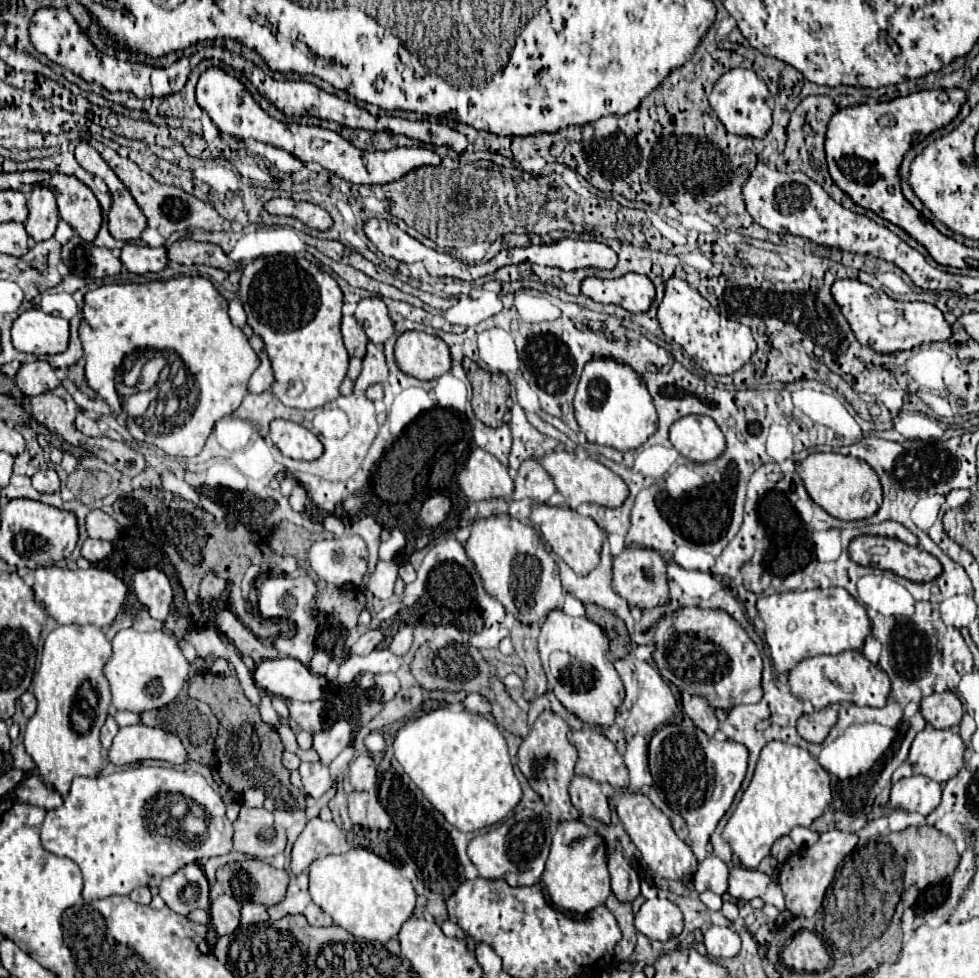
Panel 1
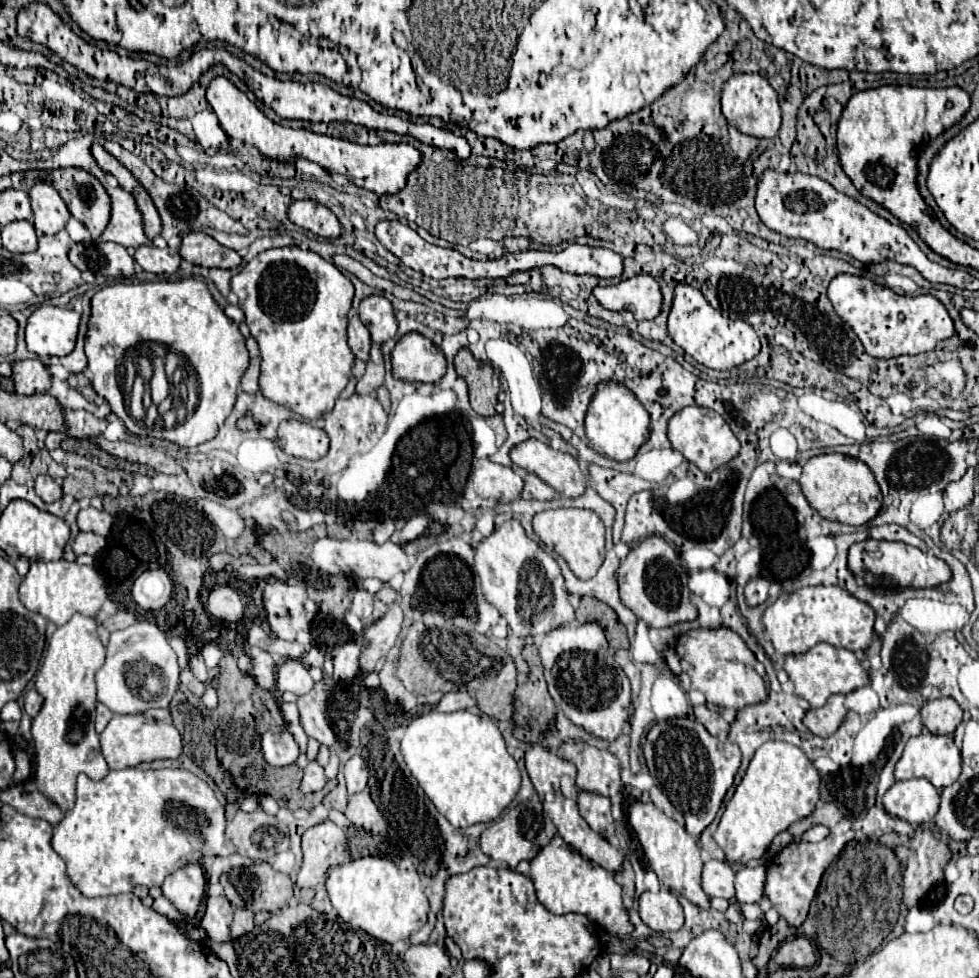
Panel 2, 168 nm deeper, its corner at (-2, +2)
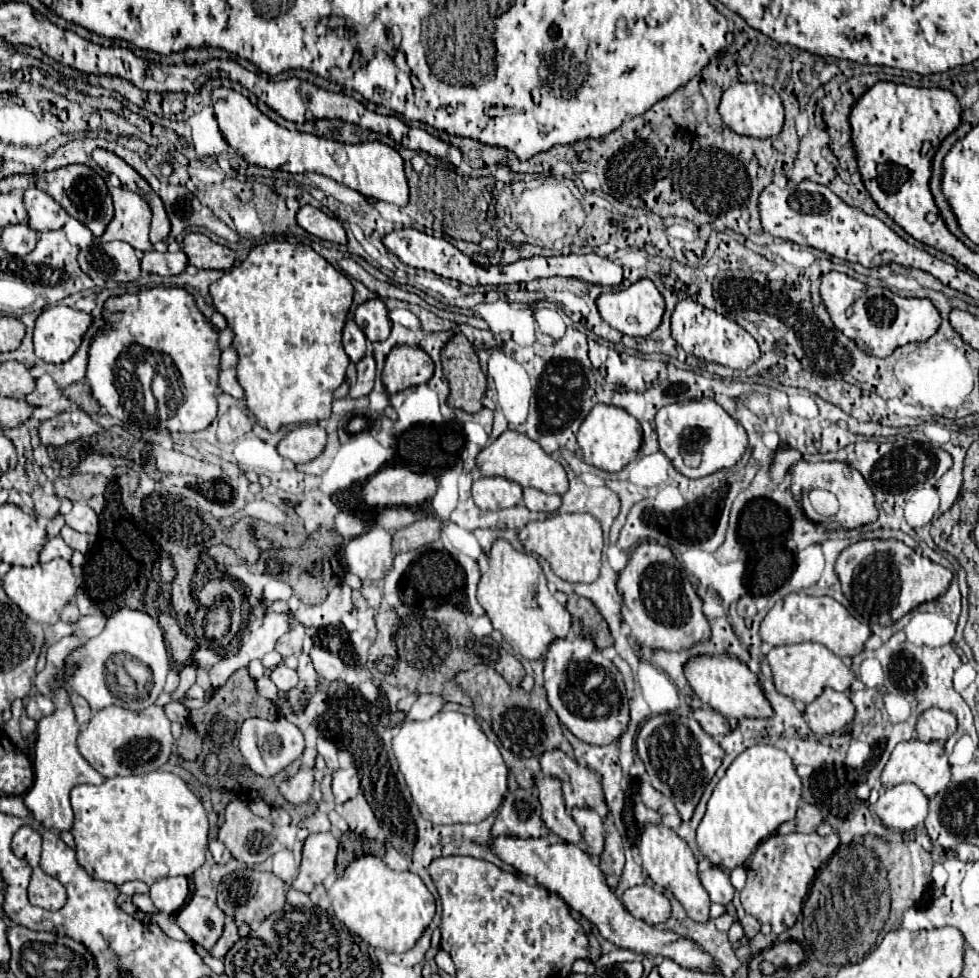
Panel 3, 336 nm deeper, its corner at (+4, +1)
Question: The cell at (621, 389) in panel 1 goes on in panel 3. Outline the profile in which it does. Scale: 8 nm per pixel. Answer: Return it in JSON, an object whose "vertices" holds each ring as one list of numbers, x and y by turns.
{"vertices":[[597,404,589,416,583,420,577,444,581,448,581,456,587,464,605,470,605,472,619,472,623,466,627,466,639,452,641,446,641,426,639,422,627,414,625,410,609,404]]}

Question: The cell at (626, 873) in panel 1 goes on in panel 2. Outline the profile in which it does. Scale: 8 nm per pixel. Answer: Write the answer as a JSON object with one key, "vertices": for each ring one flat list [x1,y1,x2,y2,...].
{"vertices":[[541,743,531,745,531,749,525,753,525,767,529,773,531,783,535,785,535,791,539,793,539,799,543,803,543,809,547,809,547,815,553,819,553,823,559,829,559,835,571,845,575,847,583,857,595,861,597,865,601,865,603,869,611,871,611,873,619,873,623,869,623,855,619,855,619,849,613,847,605,837,601,837,597,831,593,831,587,821,581,817,579,809,577,809,577,785,575,785,575,765,567,759,557,757,557,753,553,749,547,749]]}

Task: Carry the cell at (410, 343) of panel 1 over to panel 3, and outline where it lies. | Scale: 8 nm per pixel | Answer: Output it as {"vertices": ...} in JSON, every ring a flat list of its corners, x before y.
{"vertices":[[397,346,385,360,383,386,387,394,397,394,405,388,429,382,433,376,433,360,421,350,411,346]]}

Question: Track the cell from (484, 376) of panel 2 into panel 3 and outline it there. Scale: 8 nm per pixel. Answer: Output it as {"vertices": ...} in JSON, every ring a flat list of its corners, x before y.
{"vertices":[[455,334,441,350,441,362,443,362,443,374,449,382,449,398,447,404,461,408,465,412,479,412,483,408,481,398,487,390,487,378,479,368,479,358,473,350,473,346,469,344,469,340,463,334]]}

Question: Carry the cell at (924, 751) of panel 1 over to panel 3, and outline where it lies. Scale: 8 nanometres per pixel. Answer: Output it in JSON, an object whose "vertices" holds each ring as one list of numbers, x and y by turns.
{"vertices":[[909,740,909,742,901,742,895,746,879,780,885,788,891,788,891,786,897,786,903,782,913,782,921,788,921,792,927,798,931,798,947,786,949,778,951,778,951,768,949,768,949,762,947,762,947,756,945,756,945,750,941,744,937,744,937,742,925,744,921,740]]}

